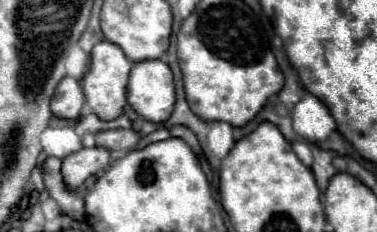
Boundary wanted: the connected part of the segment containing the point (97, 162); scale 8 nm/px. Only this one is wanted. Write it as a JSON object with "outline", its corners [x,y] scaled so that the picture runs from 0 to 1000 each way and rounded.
{"outline":[[[241,634],[241,642],[210,642],[167,685],[167,772],[183,806],[210,806],[225,789],[231,763],[252,754],[263,728],[289,711],[289,642],[279,634]]]}

